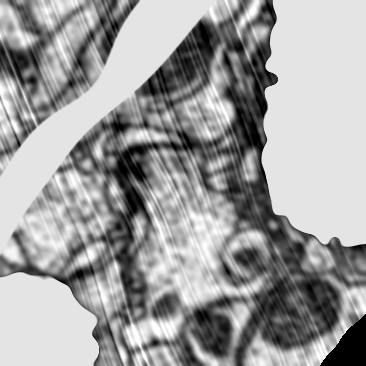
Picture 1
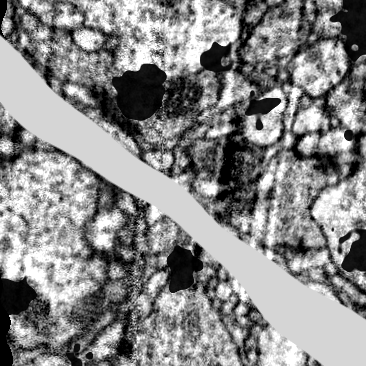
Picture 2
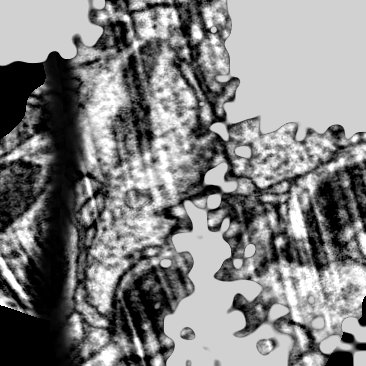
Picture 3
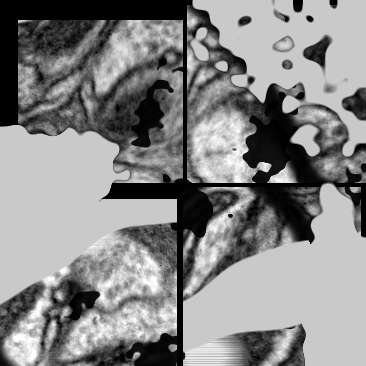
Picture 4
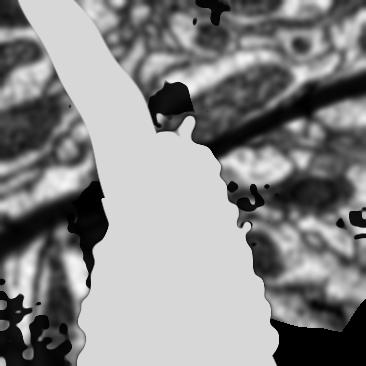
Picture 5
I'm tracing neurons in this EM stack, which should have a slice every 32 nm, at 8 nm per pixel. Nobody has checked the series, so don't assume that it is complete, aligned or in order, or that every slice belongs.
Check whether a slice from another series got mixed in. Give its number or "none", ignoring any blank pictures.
2

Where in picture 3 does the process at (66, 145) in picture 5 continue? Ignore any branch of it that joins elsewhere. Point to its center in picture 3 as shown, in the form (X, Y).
(87, 217)

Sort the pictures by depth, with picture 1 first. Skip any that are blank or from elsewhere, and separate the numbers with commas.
1, 3, 4, 5

